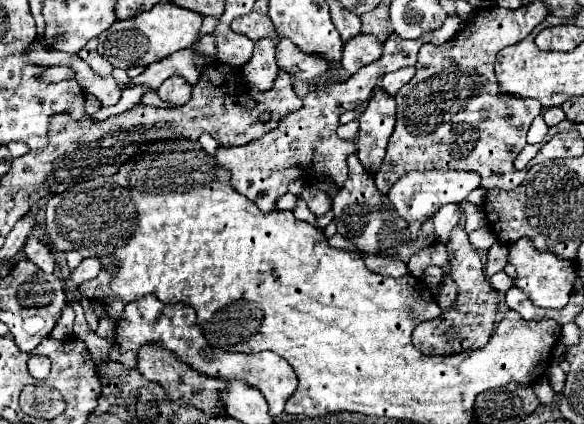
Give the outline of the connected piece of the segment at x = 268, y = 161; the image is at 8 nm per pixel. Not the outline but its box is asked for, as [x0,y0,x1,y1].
[215,16,463,213]

